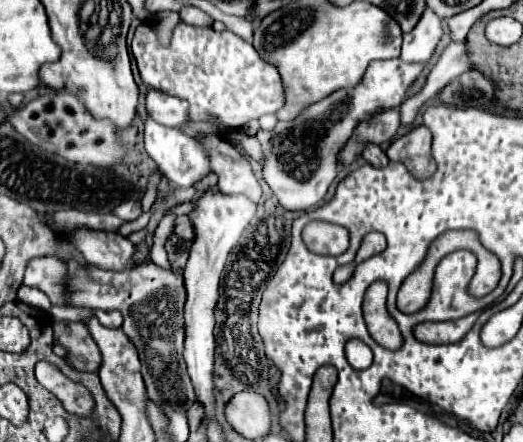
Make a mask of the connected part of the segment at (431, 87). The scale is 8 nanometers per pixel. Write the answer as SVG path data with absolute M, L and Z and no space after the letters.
M466 40L462 42L452 42L442 58L438 60L438 64L432 68L428 80L426 80L426 86L422 88L420 94L408 98L400 108L402 108L402 124L410 124L418 112L418 108L422 104L426 104L430 98L434 98L444 86L448 86L454 78L462 76L464 72L472 70L474 64L470 60L470 54L468 54L468 46L466 46Z

